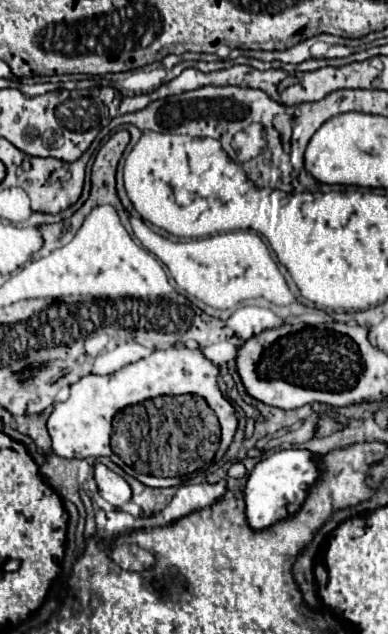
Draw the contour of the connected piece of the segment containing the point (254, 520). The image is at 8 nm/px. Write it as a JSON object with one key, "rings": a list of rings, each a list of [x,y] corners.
{"rings":[[[286,449],[262,459],[247,477],[244,488],[246,517],[252,529],[266,529],[272,523],[294,515],[306,499],[310,485],[318,479],[318,461],[310,451]]]}

